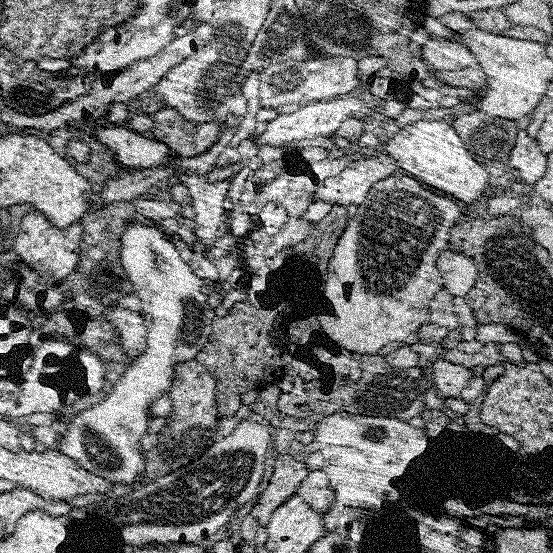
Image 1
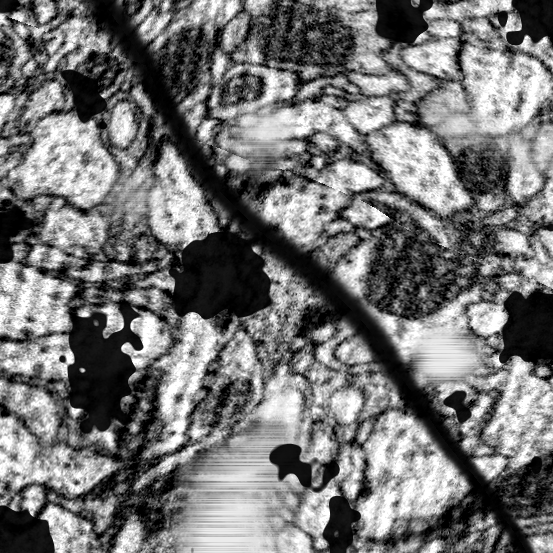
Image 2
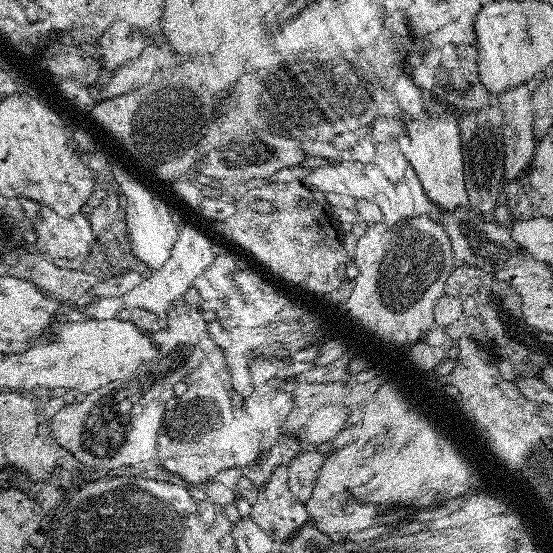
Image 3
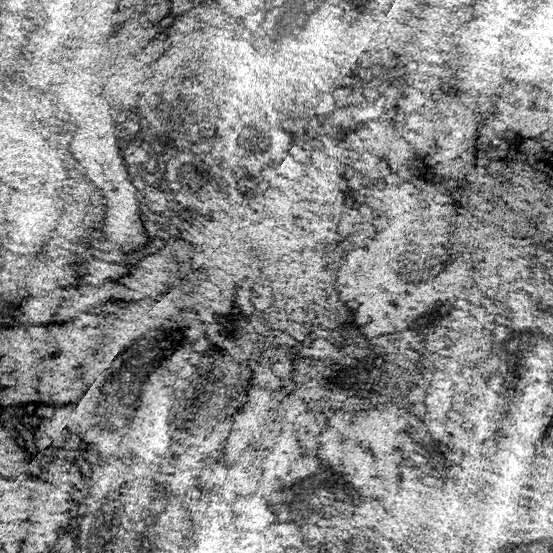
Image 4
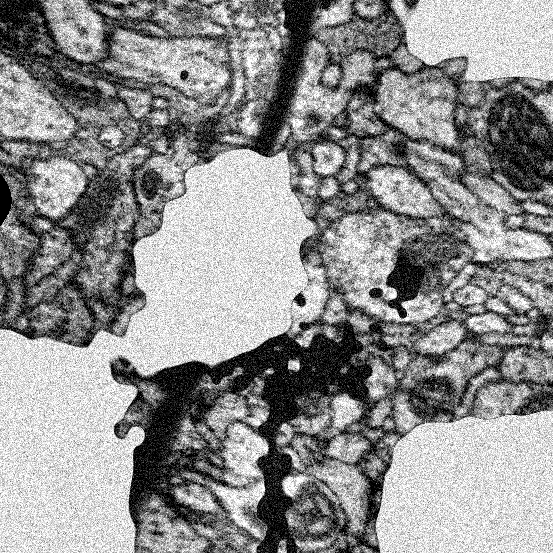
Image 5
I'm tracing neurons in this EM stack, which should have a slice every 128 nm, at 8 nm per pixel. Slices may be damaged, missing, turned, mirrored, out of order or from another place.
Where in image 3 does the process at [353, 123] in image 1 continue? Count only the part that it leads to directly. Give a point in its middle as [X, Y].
[363, 210]

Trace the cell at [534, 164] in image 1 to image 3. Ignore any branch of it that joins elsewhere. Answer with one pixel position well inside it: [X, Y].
[517, 129]

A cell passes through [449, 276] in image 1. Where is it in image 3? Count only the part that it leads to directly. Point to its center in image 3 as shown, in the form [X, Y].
[446, 310]

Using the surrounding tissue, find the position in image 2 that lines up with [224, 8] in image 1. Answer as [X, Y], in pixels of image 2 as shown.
[184, 18]

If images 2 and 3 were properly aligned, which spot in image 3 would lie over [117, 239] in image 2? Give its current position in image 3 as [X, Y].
[102, 257]

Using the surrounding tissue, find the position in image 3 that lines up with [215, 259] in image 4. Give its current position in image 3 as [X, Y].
[210, 282]

